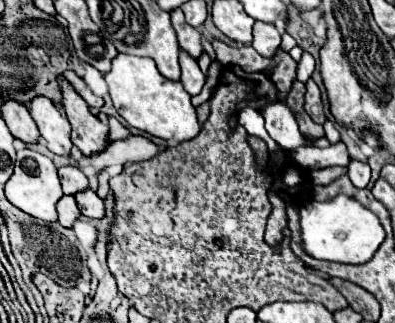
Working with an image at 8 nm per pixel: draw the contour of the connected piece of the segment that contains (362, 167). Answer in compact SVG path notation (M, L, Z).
M351 161L349 167L347 167L347 171L349 171L349 179L351 179L351 183L353 183L355 187L359 187L359 189L361 189L361 187L367 187L369 177L371 177L371 169L369 169L367 163Z

